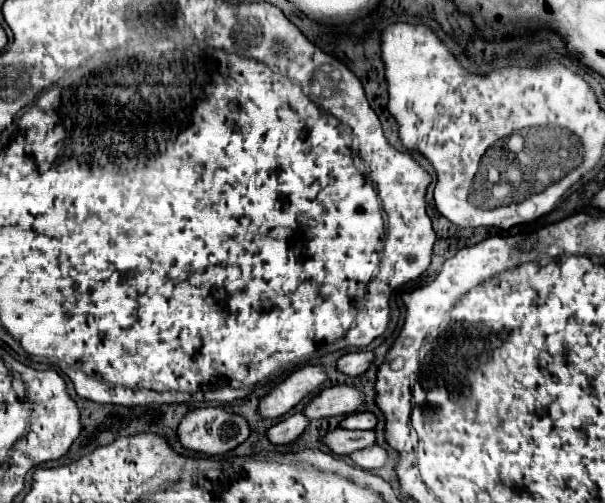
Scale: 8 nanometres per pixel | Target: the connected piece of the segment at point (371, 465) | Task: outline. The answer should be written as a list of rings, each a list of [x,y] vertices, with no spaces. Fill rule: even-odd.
[[[375,444],[375,446],[369,446],[369,448],[363,448],[363,450],[353,452],[351,454],[351,460],[357,466],[365,468],[365,470],[377,470],[377,468],[385,466],[385,462],[389,460],[389,454],[387,454],[385,448],[381,448],[381,446]]]

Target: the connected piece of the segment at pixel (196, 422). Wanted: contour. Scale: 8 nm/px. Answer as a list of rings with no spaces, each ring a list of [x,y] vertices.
[[[199,408],[199,410],[191,410],[179,424],[179,440],[185,448],[195,450],[195,452],[203,452],[209,456],[215,454],[223,454],[233,450],[235,446],[243,444],[251,434],[249,422],[225,408]]]

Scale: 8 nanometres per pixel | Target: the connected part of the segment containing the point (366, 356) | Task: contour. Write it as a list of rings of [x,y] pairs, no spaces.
[[[351,352],[337,360],[337,370],[349,376],[359,376],[373,364],[373,360],[375,360],[373,352]]]

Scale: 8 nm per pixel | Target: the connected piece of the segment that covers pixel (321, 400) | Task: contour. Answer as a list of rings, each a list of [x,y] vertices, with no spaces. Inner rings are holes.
[[[331,386],[321,390],[305,408],[305,416],[329,418],[329,416],[349,416],[361,410],[365,404],[365,394],[355,386]]]

